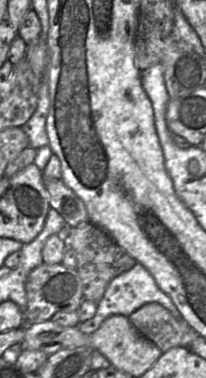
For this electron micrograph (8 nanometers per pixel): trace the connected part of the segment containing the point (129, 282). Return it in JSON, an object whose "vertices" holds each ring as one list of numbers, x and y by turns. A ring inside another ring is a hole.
{"vertices":[[137,262,130,270,110,281,102,299,97,304,97,311,94,317,85,322,79,322,78,328,85,334,91,334,111,315,120,314,128,317,141,306,152,302,159,303,169,310,175,318,182,319,182,315,172,299,159,288,151,273]]}

